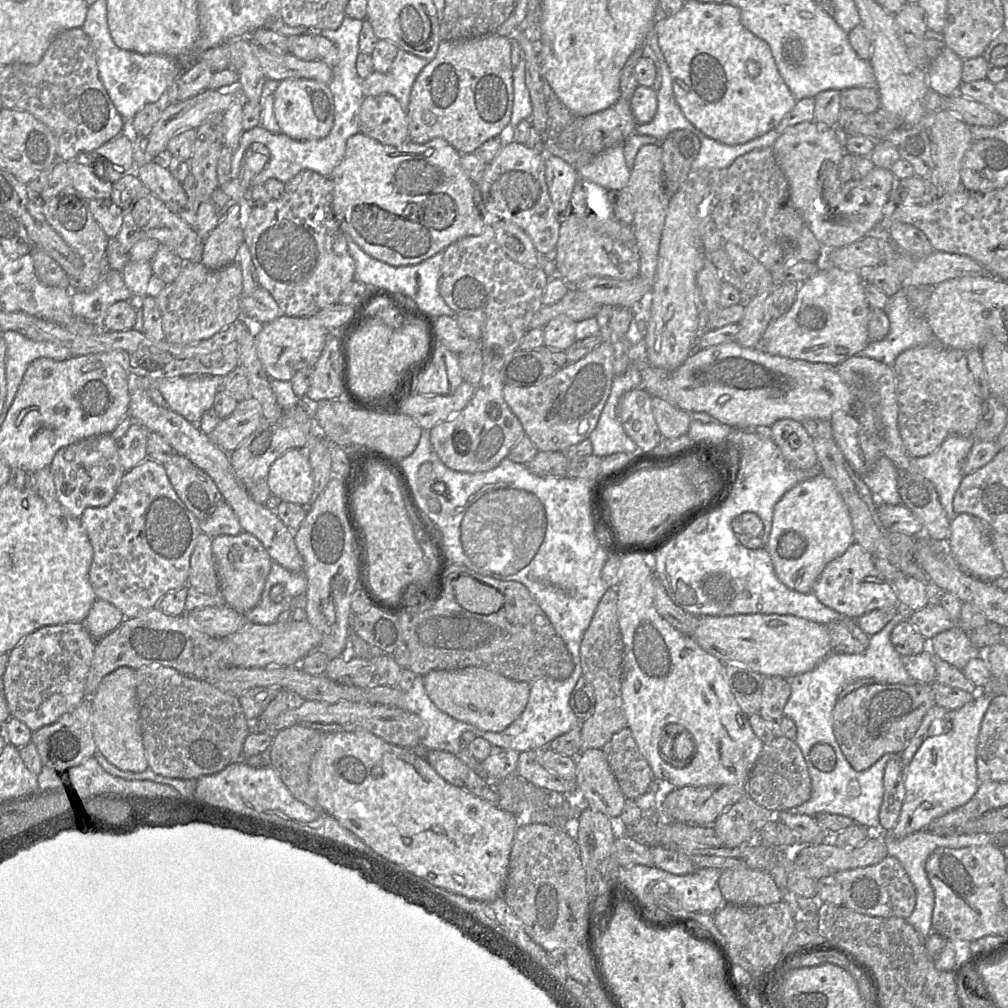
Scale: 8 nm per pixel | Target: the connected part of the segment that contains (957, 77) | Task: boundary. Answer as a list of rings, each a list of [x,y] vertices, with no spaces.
[[[944,47],[928,69],[928,86],[942,97],[955,94],[962,82],[963,60]]]

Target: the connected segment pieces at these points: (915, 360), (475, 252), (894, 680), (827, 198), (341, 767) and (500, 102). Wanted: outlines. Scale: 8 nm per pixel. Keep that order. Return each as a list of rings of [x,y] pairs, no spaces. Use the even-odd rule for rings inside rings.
[[[934,335],[932,342],[907,349],[896,358],[892,368],[897,392],[898,427],[910,456],[923,457],[931,454],[950,435],[968,437],[974,434],[981,414],[982,401],[976,395],[966,353],[943,345]]]
[[[486,225],[478,236],[464,237],[444,250],[444,259],[439,277],[439,292],[456,315],[474,318],[481,328],[480,351],[483,357],[482,377],[476,392],[459,414],[438,423],[430,429],[430,442],[440,460],[450,469],[459,472],[486,472],[497,467],[511,449],[525,435],[518,417],[503,398],[501,370],[509,355],[519,348],[529,330],[529,323],[542,306],[542,297],[549,277],[542,268],[526,268],[510,259],[497,243],[492,225]]]
[[[903,607],[899,609],[881,631],[870,636],[869,645],[862,653],[830,653],[814,669],[790,679],[791,693],[784,706],[783,716],[792,719],[796,725],[795,743],[804,756],[812,792],[807,802],[788,810],[789,812],[811,817],[822,812],[846,816],[860,825],[870,827],[871,834],[882,837],[879,812],[884,794],[884,769],[890,759],[900,755],[886,753],[866,770],[856,771],[837,743],[833,732],[832,712],[840,691],[862,679],[870,679],[880,684],[916,683],[905,669],[901,655],[890,639],[895,626],[909,620],[910,613],[911,611]]]
[[[812,122],[787,127],[772,146],[775,160],[785,175],[792,206],[821,245],[843,248],[873,230],[886,215],[885,206],[856,204],[846,198],[839,167],[846,151],[838,129]]]
[[[366,730],[328,732],[313,756],[310,780],[321,810],[337,819],[373,850],[433,885],[466,897],[493,901],[502,896],[518,818],[497,805],[444,780],[413,749],[400,747]]]
[[[494,33],[468,40],[441,40],[435,58],[419,72],[412,86],[406,113],[408,140],[415,144],[424,144],[434,138],[442,138],[459,153],[471,154],[487,140],[506,136],[512,115],[513,98],[509,37]],[[426,112],[435,117],[432,125],[426,124],[423,119]]]

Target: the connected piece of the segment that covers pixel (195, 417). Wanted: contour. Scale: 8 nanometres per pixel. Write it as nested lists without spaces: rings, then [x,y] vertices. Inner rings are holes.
[[[128,374],[129,394],[131,390],[147,391],[156,386],[167,407],[192,424],[197,424],[202,415],[212,408],[221,383],[221,376],[187,375],[153,379]]]

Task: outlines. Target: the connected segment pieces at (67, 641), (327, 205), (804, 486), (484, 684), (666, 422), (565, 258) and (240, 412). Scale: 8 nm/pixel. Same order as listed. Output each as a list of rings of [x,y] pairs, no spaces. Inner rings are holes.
[[[81,622],[47,625],[27,635],[10,651],[2,676],[11,717],[23,722],[33,733],[74,710],[86,698],[86,679],[95,645]]]
[[[305,169],[285,183],[285,191],[280,199],[271,199],[266,204],[255,206],[245,225],[243,242],[249,248],[258,284],[272,295],[281,313],[286,316],[310,317],[339,303],[342,291],[354,281],[355,262],[334,215],[332,197],[333,182],[330,176]]]
[[[821,474],[798,483],[774,506],[772,529],[765,547],[778,580],[788,588],[809,593],[825,566],[854,542],[852,521],[832,479]]]
[[[480,667],[459,670],[432,670],[423,676],[424,687],[431,701],[452,718],[480,730],[502,732],[525,710],[530,683],[509,679]]]
[[[652,397],[652,411],[662,438],[678,438],[687,434],[691,416],[685,410],[659,397]]]
[[[570,213],[560,215],[559,238],[554,250],[556,273],[569,285],[575,286],[588,277],[609,277],[616,280],[631,280],[639,275],[640,261],[635,246],[627,246],[606,235],[594,232],[581,224]]]
[[[252,396],[237,403],[236,408],[226,418],[220,420],[214,430],[208,434],[209,440],[226,453],[236,449],[246,438],[248,438],[262,422],[262,407]]]

